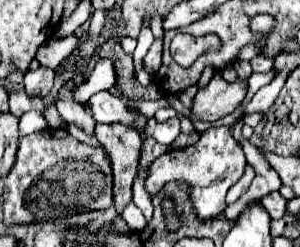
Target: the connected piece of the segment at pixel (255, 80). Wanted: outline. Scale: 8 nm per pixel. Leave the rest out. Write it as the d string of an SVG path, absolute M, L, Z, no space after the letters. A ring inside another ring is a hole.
M269 71L269 73L253 73L253 75L249 77L249 89L247 95L243 100L243 103L239 106L239 109L242 109L243 105L251 100L251 97L253 97L257 89L261 89L263 85L267 85L273 77L275 77L275 73L273 73L273 71Z

